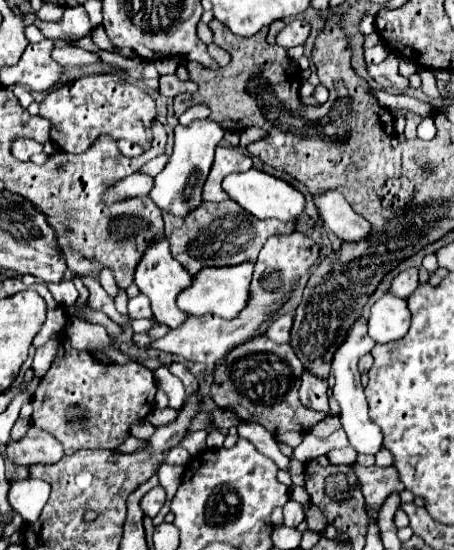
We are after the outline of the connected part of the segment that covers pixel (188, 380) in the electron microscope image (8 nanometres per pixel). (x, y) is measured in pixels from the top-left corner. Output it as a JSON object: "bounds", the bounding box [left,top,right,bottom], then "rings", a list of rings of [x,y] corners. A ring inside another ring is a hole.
{"bounds":[169,362,199,396],"rings":[[[173,362],[171,366],[169,366],[169,370],[171,370],[171,374],[175,374],[181,382],[183,382],[183,386],[185,386],[185,392],[187,392],[187,396],[191,396],[191,394],[195,394],[197,392],[197,388],[199,388],[199,384],[197,384],[197,380],[195,380],[195,376],[183,366],[183,364],[177,364],[177,362]]]}

